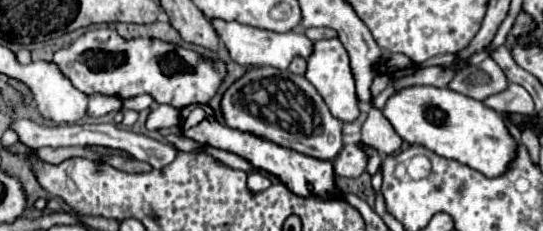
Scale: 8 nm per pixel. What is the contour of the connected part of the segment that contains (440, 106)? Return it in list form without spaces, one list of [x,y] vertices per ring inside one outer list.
[[[405,87],[385,101],[381,113],[393,125],[395,133],[409,145],[423,145],[433,153],[447,159],[457,159],[459,163],[469,165],[487,177],[503,175],[515,157],[517,141],[509,135],[505,119],[485,103],[459,95],[447,87]]]

